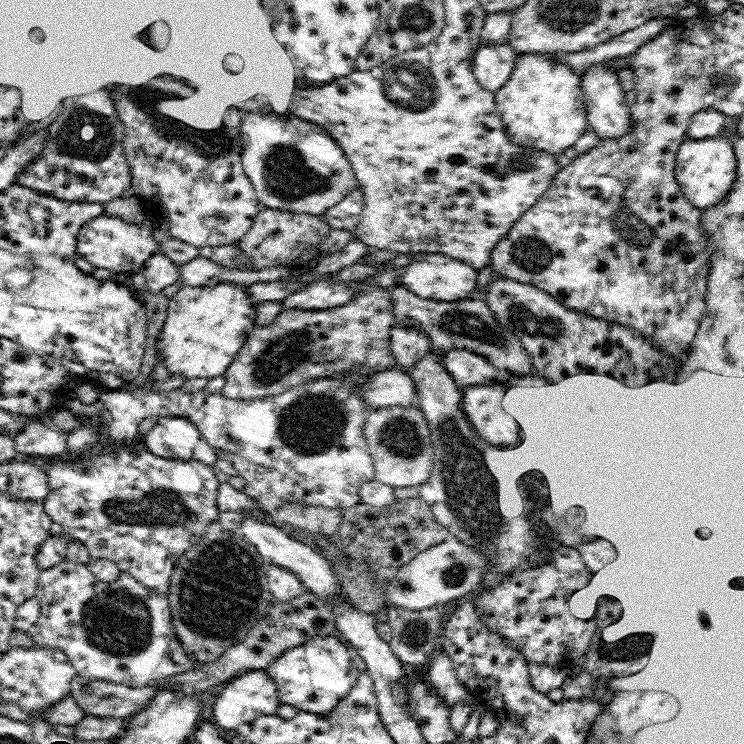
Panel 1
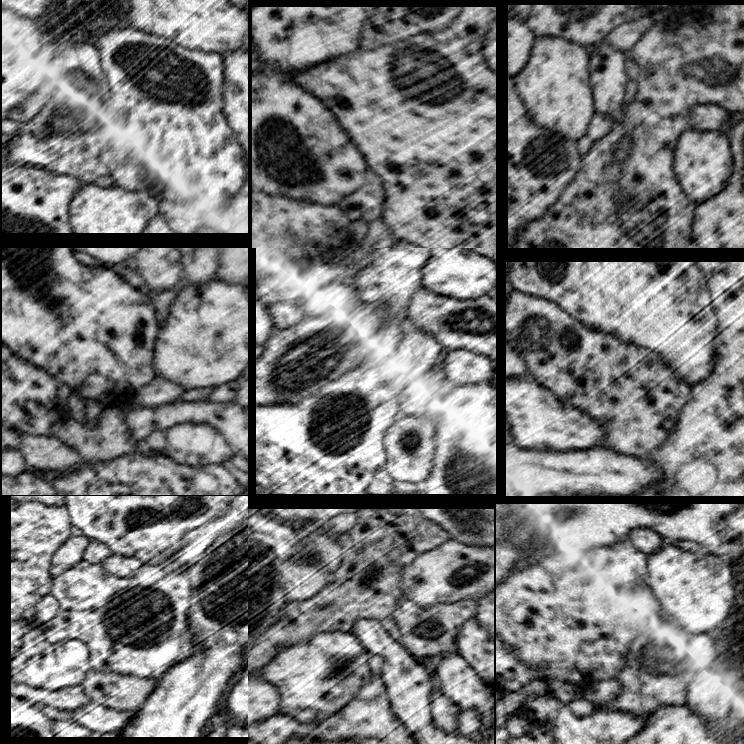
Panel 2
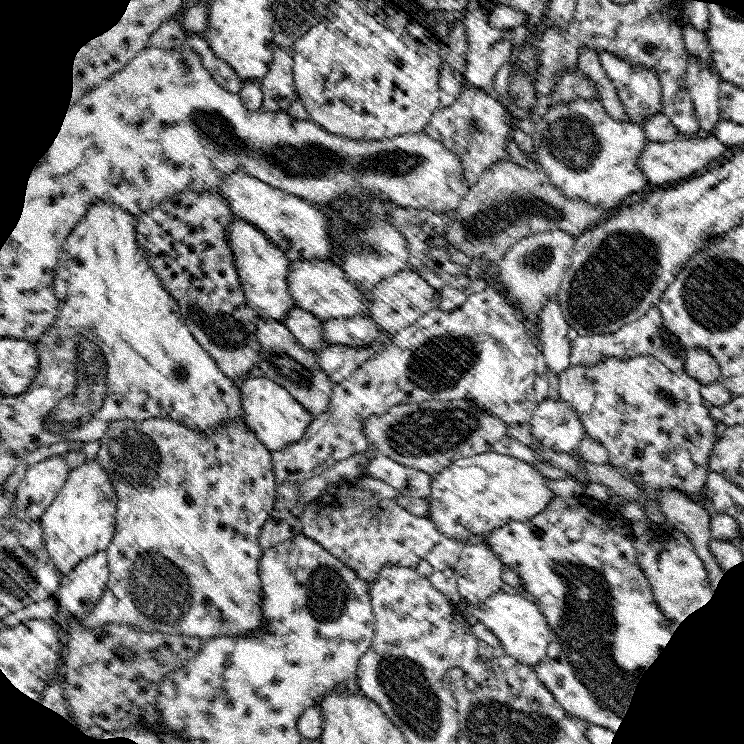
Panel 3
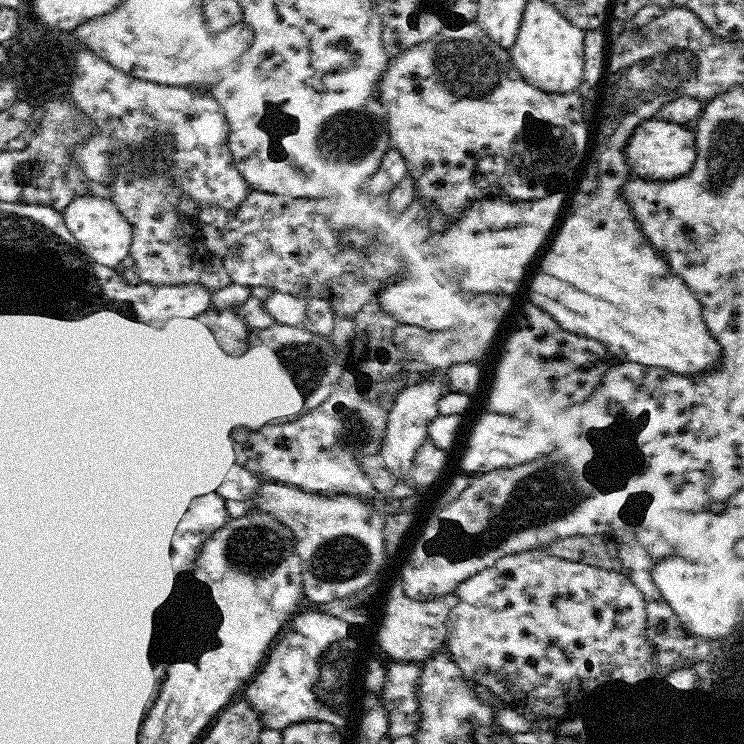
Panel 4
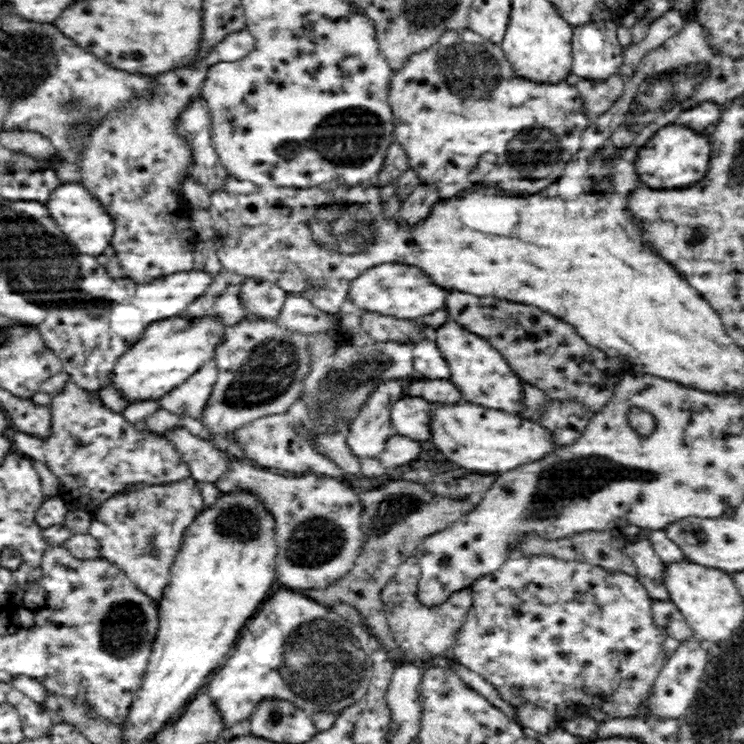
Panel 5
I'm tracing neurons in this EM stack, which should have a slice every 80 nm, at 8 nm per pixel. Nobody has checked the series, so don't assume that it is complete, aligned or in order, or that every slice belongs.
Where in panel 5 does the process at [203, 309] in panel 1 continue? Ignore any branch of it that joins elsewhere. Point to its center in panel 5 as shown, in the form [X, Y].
[174, 350]

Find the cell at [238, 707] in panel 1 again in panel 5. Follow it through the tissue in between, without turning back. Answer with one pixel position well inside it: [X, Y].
[203, 724]

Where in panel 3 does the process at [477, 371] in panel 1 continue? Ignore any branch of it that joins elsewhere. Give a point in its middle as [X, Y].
[304, 327]

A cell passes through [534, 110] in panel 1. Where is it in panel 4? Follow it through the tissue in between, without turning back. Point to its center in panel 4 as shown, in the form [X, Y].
[550, 53]

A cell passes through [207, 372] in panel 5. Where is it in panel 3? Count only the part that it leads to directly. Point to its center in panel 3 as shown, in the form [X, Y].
[555, 425]

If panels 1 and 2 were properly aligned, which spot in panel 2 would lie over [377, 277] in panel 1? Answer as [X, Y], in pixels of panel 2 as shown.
[404, 272]

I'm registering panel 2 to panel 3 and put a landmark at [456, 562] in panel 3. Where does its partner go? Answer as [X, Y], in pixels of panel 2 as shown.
[182, 256]

